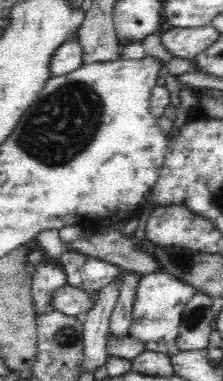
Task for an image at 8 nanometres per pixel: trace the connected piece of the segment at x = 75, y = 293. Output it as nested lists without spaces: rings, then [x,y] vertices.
[[[64,285],[51,299],[51,307],[68,317],[77,317],[80,313],[90,312],[95,306],[97,292],[88,292],[72,285]]]

